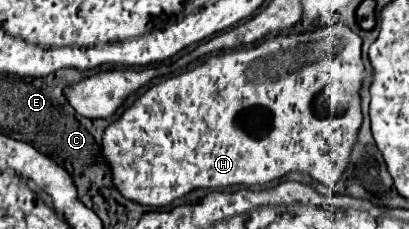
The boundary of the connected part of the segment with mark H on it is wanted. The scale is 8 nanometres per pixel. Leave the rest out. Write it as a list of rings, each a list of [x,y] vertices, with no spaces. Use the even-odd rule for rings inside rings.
[[[335,21],[329,27],[319,29],[319,31],[273,35],[273,37],[255,44],[255,47],[251,47],[251,49],[235,49],[235,51],[229,51],[229,53],[219,52],[208,55],[205,61],[201,61],[197,67],[187,69],[187,71],[183,71],[175,77],[163,79],[157,85],[149,87],[143,95],[139,95],[133,101],[131,107],[127,107],[117,117],[117,121],[113,121],[103,131],[101,157],[103,157],[105,165],[109,167],[113,189],[117,189],[127,201],[133,201],[133,203],[139,203],[139,205],[145,205],[145,207],[169,207],[175,199],[183,199],[185,195],[189,195],[195,189],[215,189],[217,191],[217,189],[229,189],[233,185],[249,185],[249,187],[265,185],[265,183],[271,183],[273,179],[279,179],[279,177],[293,173],[293,171],[307,173],[307,175],[311,175],[311,179],[315,183],[323,185],[325,189],[333,189],[339,183],[341,175],[345,173],[345,169],[349,165],[349,157],[351,157],[351,151],[357,143],[359,127],[363,123],[363,113],[361,113],[363,77],[365,77],[365,65],[363,65],[363,59],[361,59],[361,37],[341,21]]]

